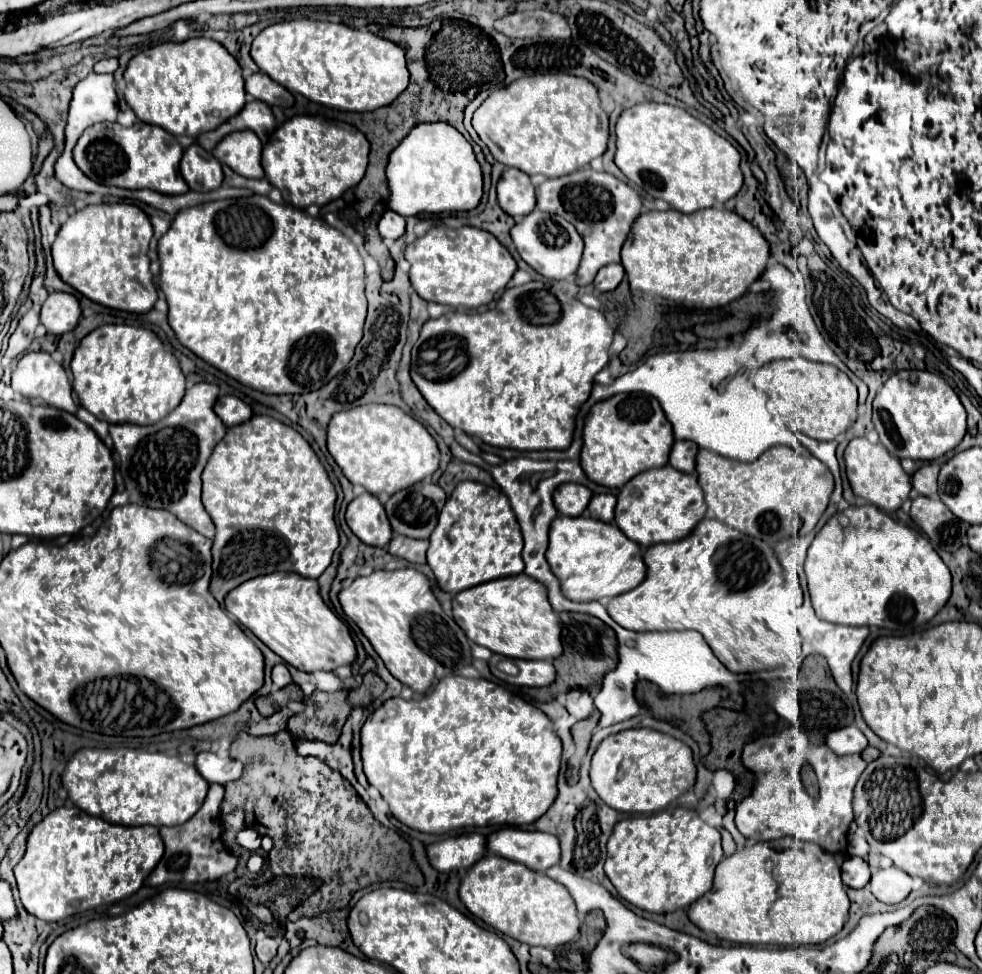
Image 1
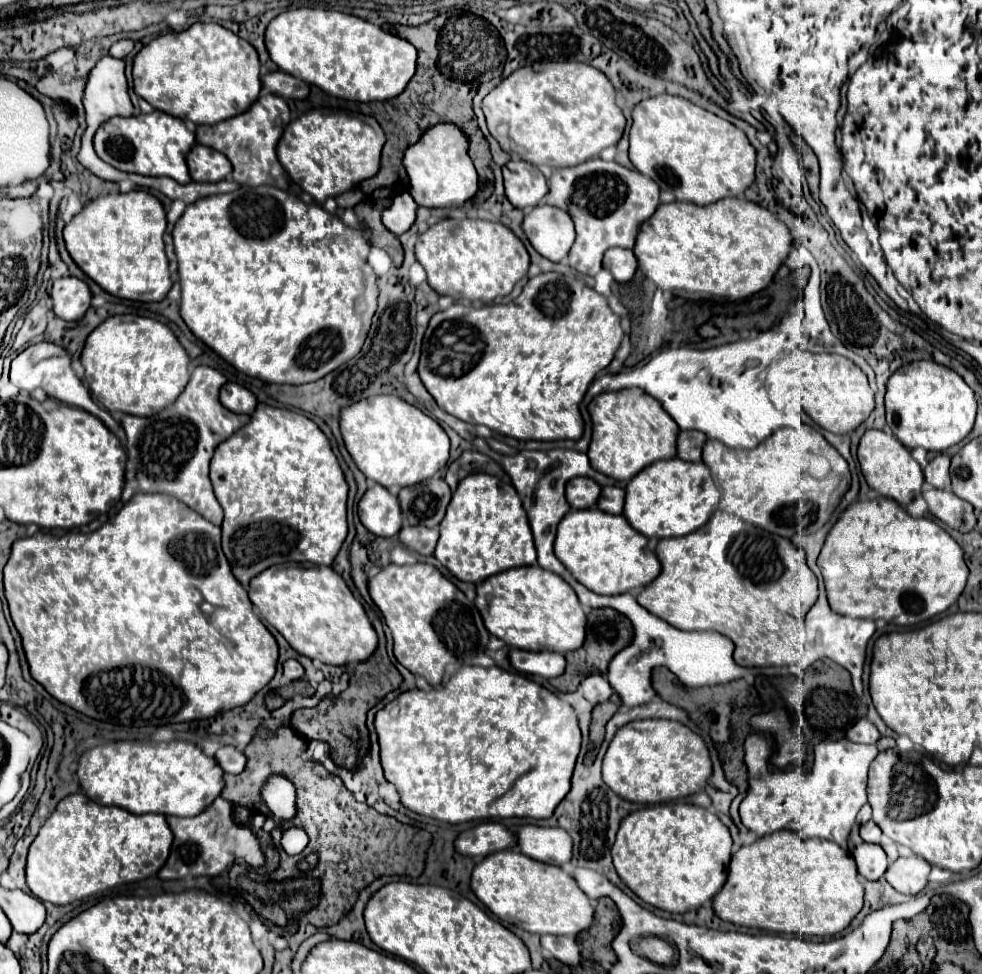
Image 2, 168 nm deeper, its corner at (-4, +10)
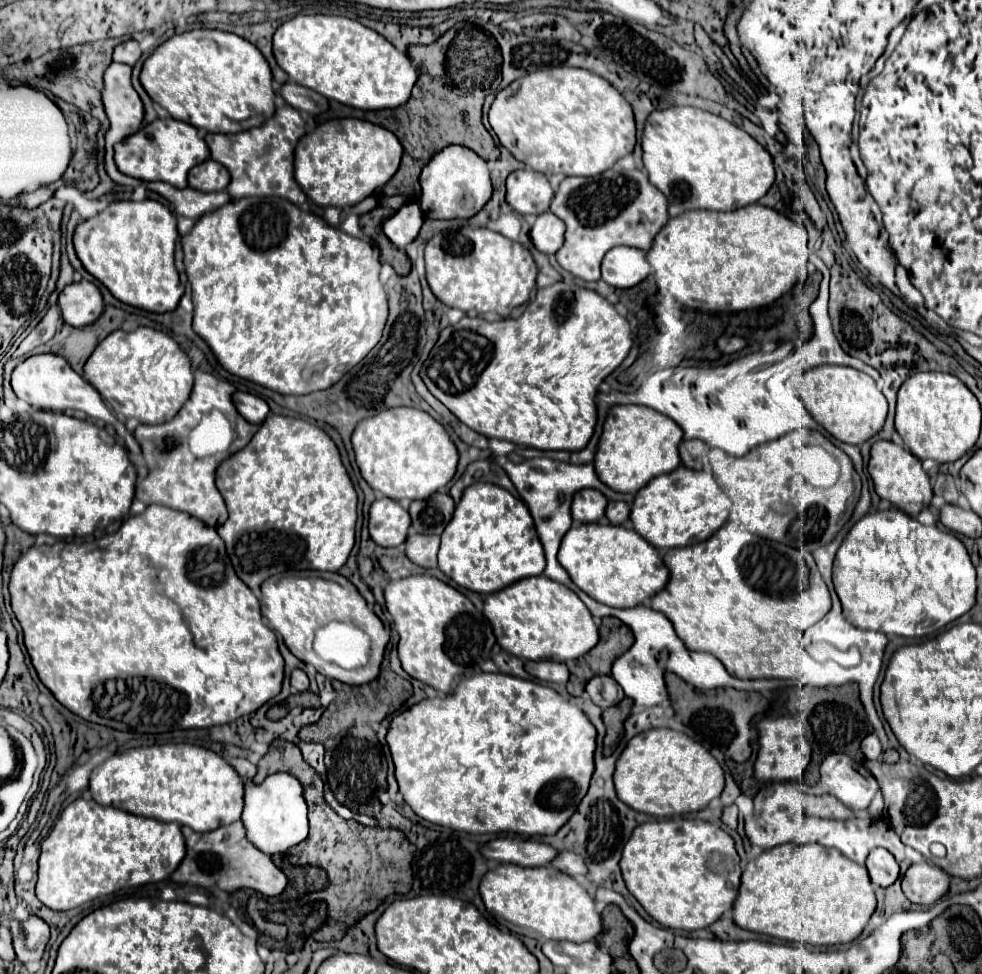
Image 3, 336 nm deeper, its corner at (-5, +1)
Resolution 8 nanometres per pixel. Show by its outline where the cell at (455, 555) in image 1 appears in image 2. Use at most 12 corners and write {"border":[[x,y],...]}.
{"border":[[458,483],[436,559],[478,583],[536,563],[516,489]]}

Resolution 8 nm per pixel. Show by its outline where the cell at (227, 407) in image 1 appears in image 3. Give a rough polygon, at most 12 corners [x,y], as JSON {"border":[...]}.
{"border":[[235,392],[237,412],[251,424],[261,424],[269,414],[265,400]]}

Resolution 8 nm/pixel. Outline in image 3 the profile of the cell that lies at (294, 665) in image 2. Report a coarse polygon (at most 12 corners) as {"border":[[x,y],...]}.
{"border":[[303,670],[291,672],[291,686],[297,692],[309,690],[309,678]]}

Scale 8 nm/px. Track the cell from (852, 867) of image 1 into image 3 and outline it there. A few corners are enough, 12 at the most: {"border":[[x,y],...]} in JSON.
{"border":[[883,848],[867,856],[875,886],[891,886],[899,878],[897,860]]}

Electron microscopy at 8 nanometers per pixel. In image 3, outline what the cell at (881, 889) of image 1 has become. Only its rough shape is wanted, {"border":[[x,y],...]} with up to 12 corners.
{"border":[[911,864],[901,878],[907,900],[935,904],[949,874],[935,864]]}

